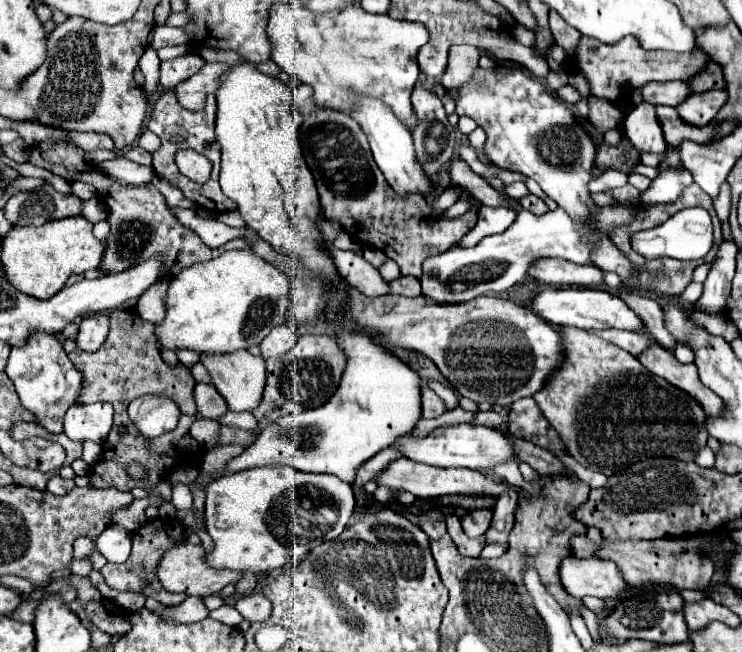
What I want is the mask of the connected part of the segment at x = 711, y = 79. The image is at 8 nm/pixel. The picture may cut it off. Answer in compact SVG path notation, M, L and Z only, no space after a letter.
M710 62L700 74L696 74L690 80L690 86L694 92L706 92L706 90L726 90L726 80L722 66L718 62Z

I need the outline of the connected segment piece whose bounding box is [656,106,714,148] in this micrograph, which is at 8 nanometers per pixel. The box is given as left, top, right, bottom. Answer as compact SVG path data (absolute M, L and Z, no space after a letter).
M656 106L656 112L658 112L658 120L662 124L662 130L664 130L664 138L670 146L676 148L682 140L692 140L692 142L698 142L698 144L708 144L710 142L710 132L712 132L714 122L710 122L702 128L694 128L678 116L676 108Z

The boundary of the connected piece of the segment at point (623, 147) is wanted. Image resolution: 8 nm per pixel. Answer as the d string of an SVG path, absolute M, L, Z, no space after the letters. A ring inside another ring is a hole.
M622 138L622 142L620 142L620 146L608 146L608 144L604 144L604 142L602 142L602 144L600 144L600 148L598 148L598 154L596 154L596 166L598 166L600 170L608 170L608 168L616 168L616 166L620 166L620 172L624 172L624 174L630 174L630 172L632 172L632 168L634 168L634 166L638 166L639 162L640 154L638 154L638 152L634 152L634 150L630 150L630 142L626 142L624 138ZM624 152L628 152L628 158L626 158L626 160L637 160L636 164L631 164L631 161L628 161L628 163L626 164L626 162L624 162L624 158L622 158L622 154L624 154Z

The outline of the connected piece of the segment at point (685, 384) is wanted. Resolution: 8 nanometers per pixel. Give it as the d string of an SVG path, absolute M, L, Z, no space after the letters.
M650 344L638 358L652 374L664 378L666 382L674 384L678 390L690 394L698 404L702 404L702 410L706 416L720 416L722 408L726 408L718 394L710 392L700 380L698 380L698 368L694 364L680 364L672 352L666 352L658 344Z

